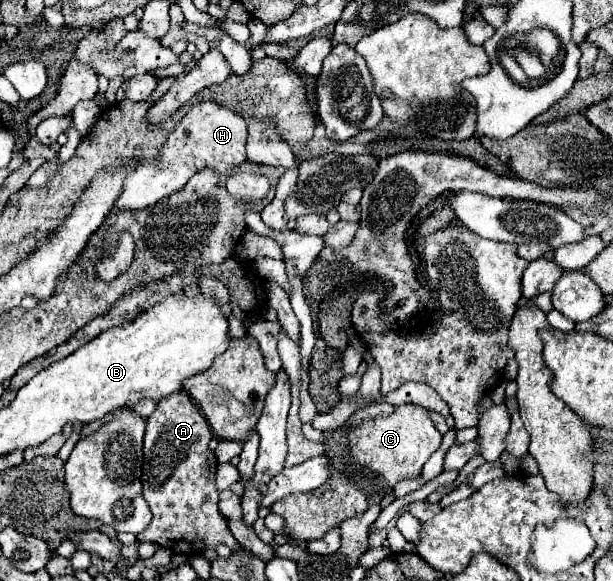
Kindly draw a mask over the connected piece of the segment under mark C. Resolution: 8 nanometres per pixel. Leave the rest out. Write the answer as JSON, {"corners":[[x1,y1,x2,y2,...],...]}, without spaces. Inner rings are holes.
{"corners":[[400,404,388,416,364,420,358,426,340,426,324,432,324,454,330,460,332,476,324,482,324,492,292,492,272,504,272,510,286,522,286,532,300,540,322,538,352,514,362,514,368,506,382,502,396,482,418,476,424,462,440,448,442,434,434,428,424,406]]}

